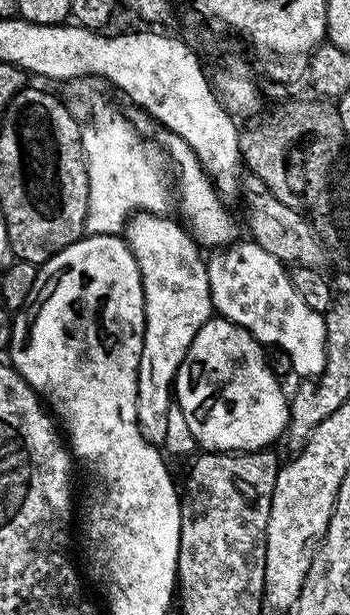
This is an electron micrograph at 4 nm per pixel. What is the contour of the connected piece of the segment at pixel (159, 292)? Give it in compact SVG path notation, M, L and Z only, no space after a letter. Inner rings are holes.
M137 212L125 224L123 239L128 242L128 249L136 259L135 271L138 283L144 288L144 345L142 358L138 366L138 426L142 434L151 444L163 445L166 438L166 417L170 414L170 406L174 402L174 385L176 375L202 326L213 319L210 281L207 278L207 266L200 244L187 231L184 232L169 217L154 212Z

